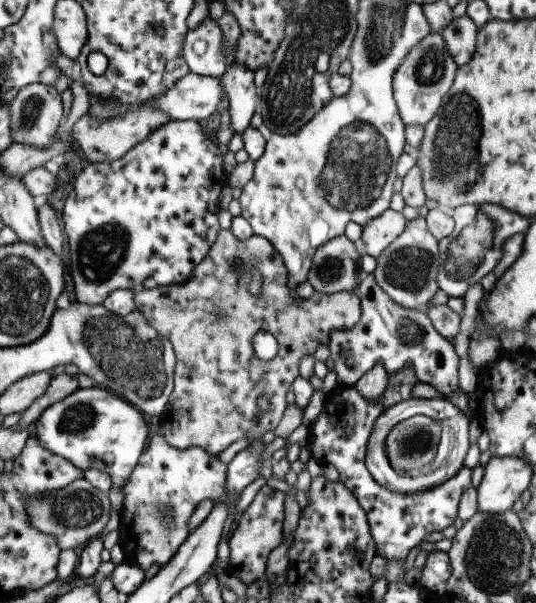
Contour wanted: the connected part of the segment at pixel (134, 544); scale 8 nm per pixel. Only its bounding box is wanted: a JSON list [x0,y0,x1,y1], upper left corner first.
[119,434,229,571]

